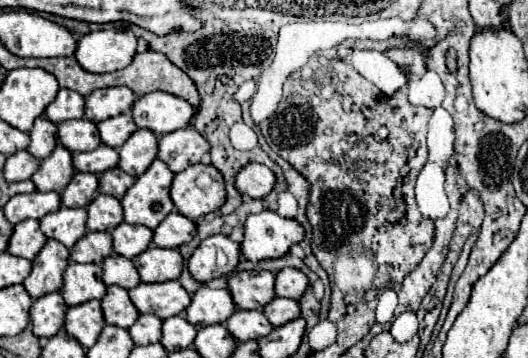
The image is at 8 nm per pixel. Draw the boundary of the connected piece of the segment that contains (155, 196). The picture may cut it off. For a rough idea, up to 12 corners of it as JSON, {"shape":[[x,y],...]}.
{"shape":[[150,167],[120,199],[124,221],[156,229],[174,209],[174,173]]}

